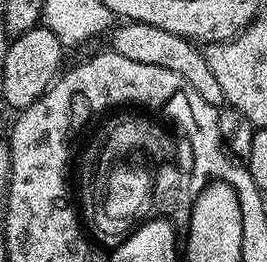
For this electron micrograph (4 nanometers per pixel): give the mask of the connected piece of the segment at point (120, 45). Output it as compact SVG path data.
M123 22L120 25L119 29L116 27L110 33L110 36L112 35L111 44L109 44L110 51L122 54L124 58L129 58L133 62L145 62L145 66L165 66L165 70L173 70L173 74L181 74L181 78L185 78L187 85L197 90L197 94L201 94L201 98L209 102L209 106L218 109L224 107L225 93L221 91L221 86L217 83L217 74L213 74L206 55L200 49L198 52L195 49L198 47L187 37L178 36L169 30L161 30L152 24Z

